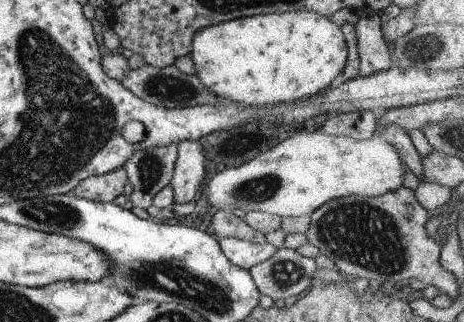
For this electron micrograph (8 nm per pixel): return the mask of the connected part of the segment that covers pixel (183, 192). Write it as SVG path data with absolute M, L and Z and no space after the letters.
M184 140L176 145L174 173L170 180L174 196L172 204L185 204L193 199L198 199L195 193L203 187L203 181L205 181L205 155L203 155L199 145L200 140Z

